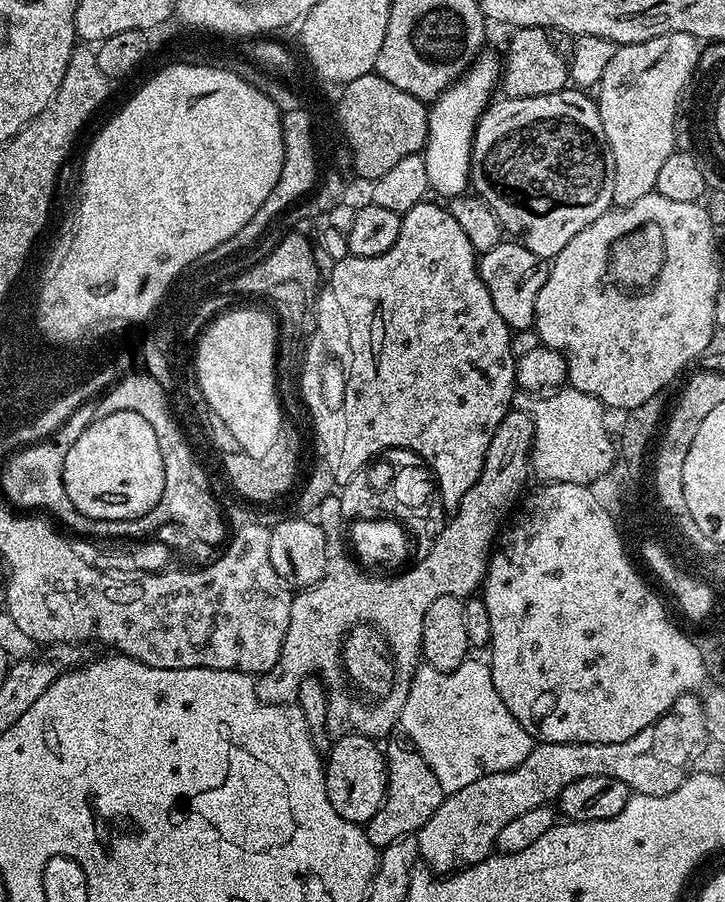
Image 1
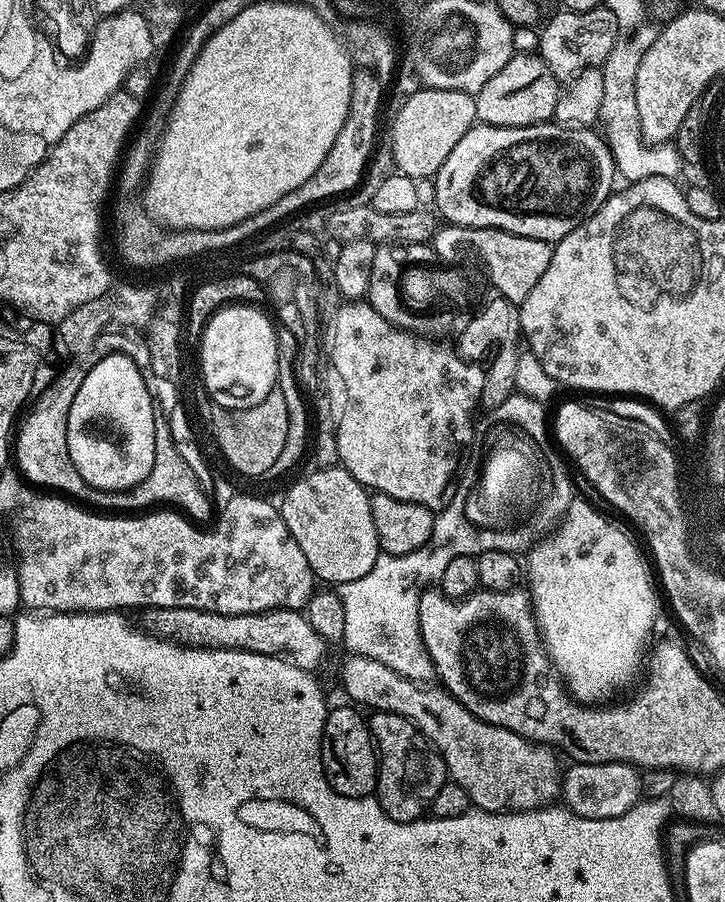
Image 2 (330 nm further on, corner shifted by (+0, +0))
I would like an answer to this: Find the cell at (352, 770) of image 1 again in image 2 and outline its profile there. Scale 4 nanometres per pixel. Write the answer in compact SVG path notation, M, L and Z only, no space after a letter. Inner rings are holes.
M329 707L320 740L320 764L324 767L329 786L339 796L371 796L376 791L376 745L365 713L359 707L347 707Z

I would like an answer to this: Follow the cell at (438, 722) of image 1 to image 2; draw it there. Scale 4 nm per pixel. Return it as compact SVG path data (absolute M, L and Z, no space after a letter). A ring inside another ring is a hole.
M436 536L436 548L424 546L424 552L414 550L405 556L381 554L374 566L370 566L370 574L362 574L362 578L354 582L339 585L342 606L346 606L342 644L348 647L349 653L374 658L411 680L424 682L429 679L430 661L420 638L419 584L420 580L440 581L442 570L450 563L448 556L452 556L452 552L444 552L444 548L448 548L444 536Z

